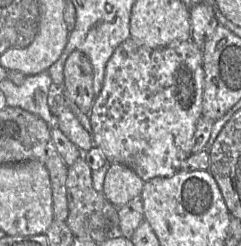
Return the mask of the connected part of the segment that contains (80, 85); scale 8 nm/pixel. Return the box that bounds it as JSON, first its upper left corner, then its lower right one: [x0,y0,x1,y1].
[63,50,96,115]

